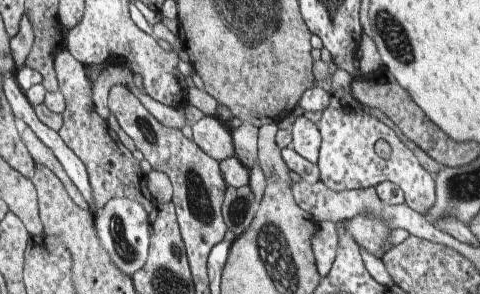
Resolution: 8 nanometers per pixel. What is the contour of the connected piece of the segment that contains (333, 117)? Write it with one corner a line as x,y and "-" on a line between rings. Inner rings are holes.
339,68
331,75
332,99
317,123
322,135
317,161
320,169
319,181
333,191
342,192
371,188
381,181
389,180
404,191
405,203
413,211
427,214
437,200
435,177
421,165
417,156
401,141
393,129
365,111
352,90
354,81
352,74
-
378,139
385,139
392,147
389,159
383,159
373,150

